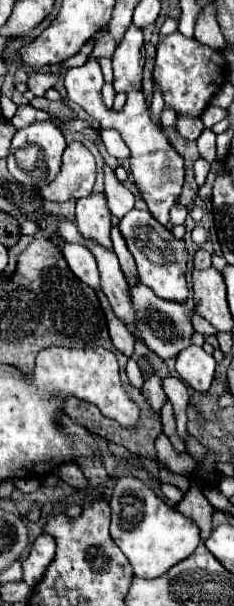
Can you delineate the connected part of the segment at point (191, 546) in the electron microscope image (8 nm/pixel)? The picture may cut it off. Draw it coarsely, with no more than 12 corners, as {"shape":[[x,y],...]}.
{"shape":[[140,479],[116,481],[110,535],[154,579],[200,543]]}

